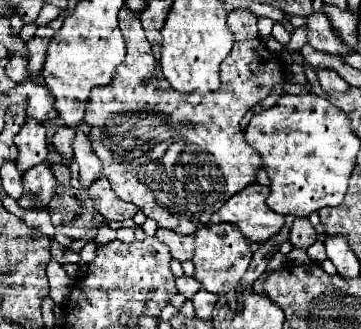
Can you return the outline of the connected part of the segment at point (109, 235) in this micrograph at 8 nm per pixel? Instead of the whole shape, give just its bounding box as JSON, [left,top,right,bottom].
[96,225,116,245]

